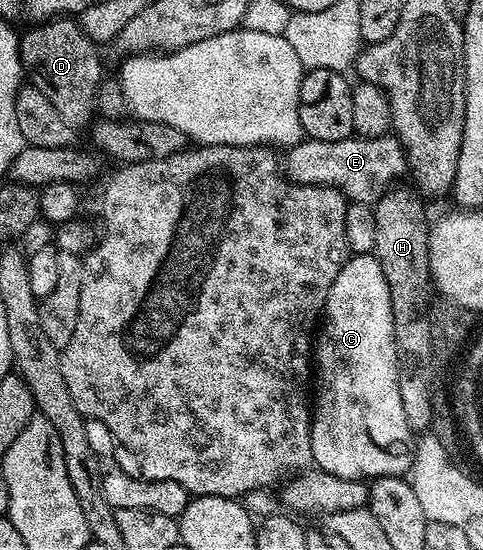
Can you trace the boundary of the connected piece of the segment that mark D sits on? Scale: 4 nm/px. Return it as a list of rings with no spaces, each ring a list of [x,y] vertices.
[[[69,16],[38,21],[26,34],[20,35],[19,41],[22,67],[33,73],[31,85],[55,104],[59,116],[63,116],[69,126],[88,127],[95,118],[97,90],[103,81],[98,43]]]

